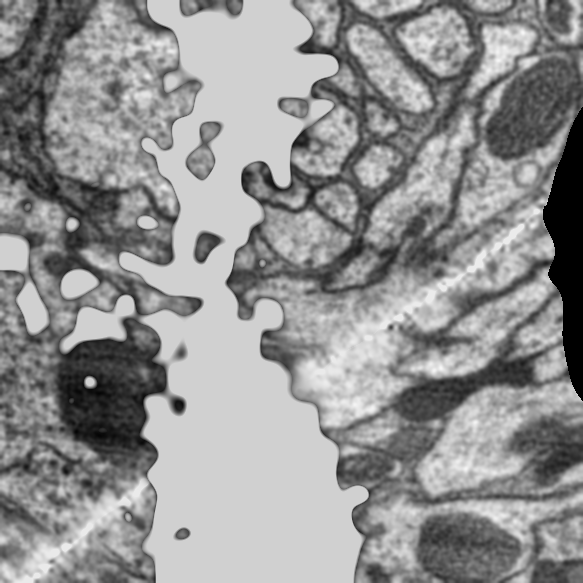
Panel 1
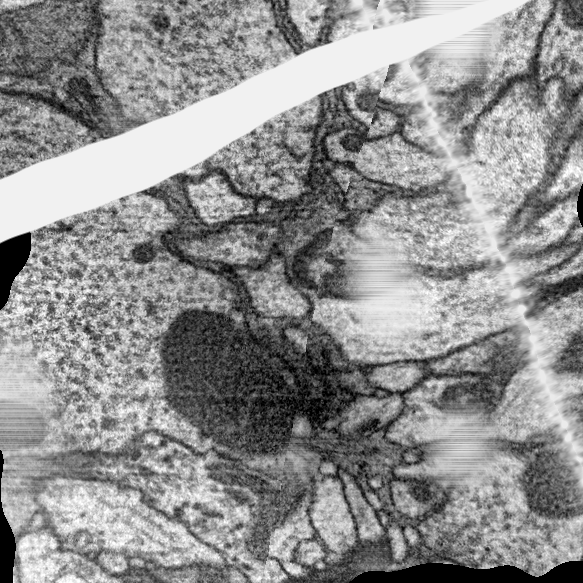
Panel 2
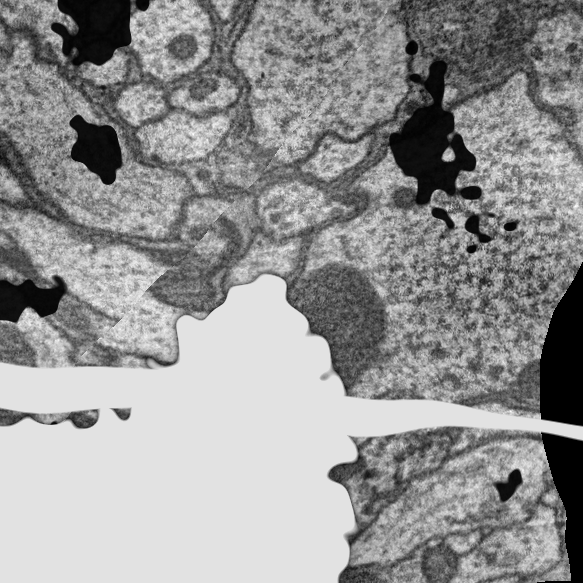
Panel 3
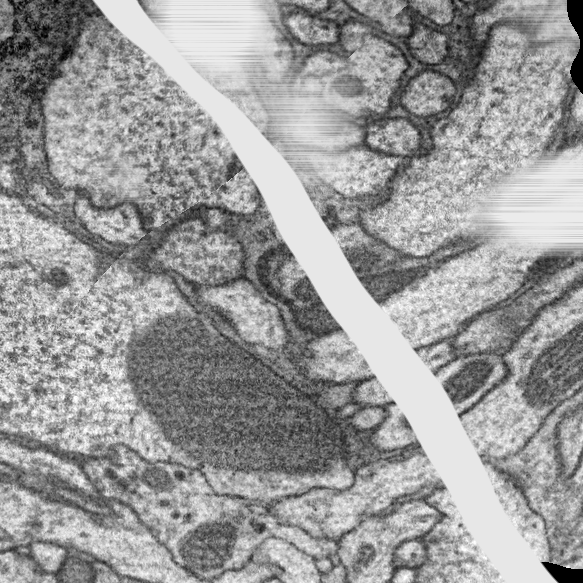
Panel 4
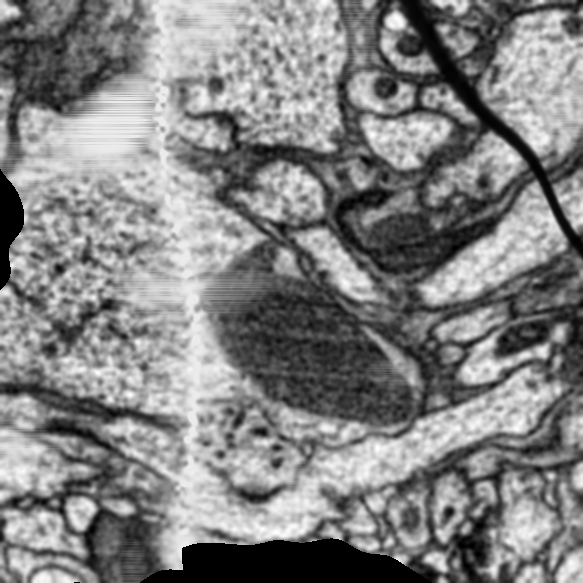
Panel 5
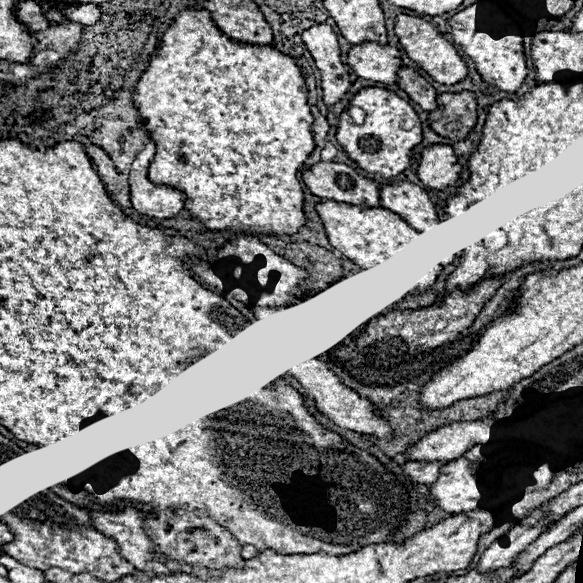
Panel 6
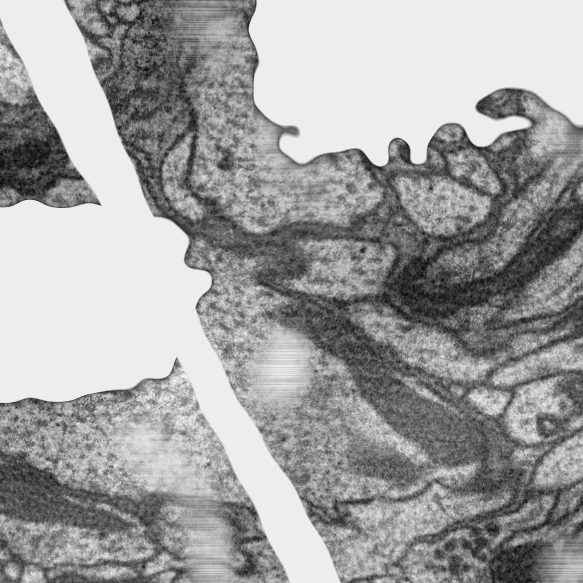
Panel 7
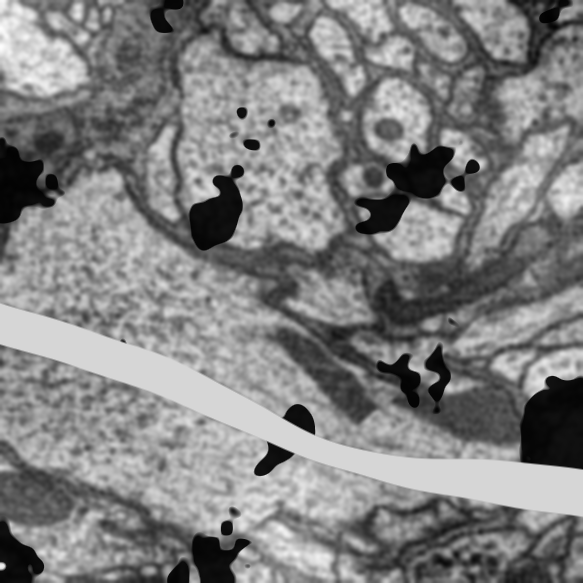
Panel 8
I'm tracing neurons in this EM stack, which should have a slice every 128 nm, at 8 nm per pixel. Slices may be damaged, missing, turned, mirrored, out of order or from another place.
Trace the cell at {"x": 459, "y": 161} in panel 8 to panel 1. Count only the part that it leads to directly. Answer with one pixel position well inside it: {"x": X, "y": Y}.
{"x": 378, "y": 165}

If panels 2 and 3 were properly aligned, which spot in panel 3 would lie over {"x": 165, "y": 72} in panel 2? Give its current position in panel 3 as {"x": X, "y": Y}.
{"x": 355, "y": 78}

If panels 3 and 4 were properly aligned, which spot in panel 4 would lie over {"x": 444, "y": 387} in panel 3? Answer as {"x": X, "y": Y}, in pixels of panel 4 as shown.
{"x": 60, "y": 432}

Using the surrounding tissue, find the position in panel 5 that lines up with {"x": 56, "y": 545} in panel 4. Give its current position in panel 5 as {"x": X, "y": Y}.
{"x": 96, "y": 500}

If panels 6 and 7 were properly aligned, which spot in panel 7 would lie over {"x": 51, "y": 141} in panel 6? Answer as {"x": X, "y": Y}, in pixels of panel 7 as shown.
{"x": 47, "y": 172}

